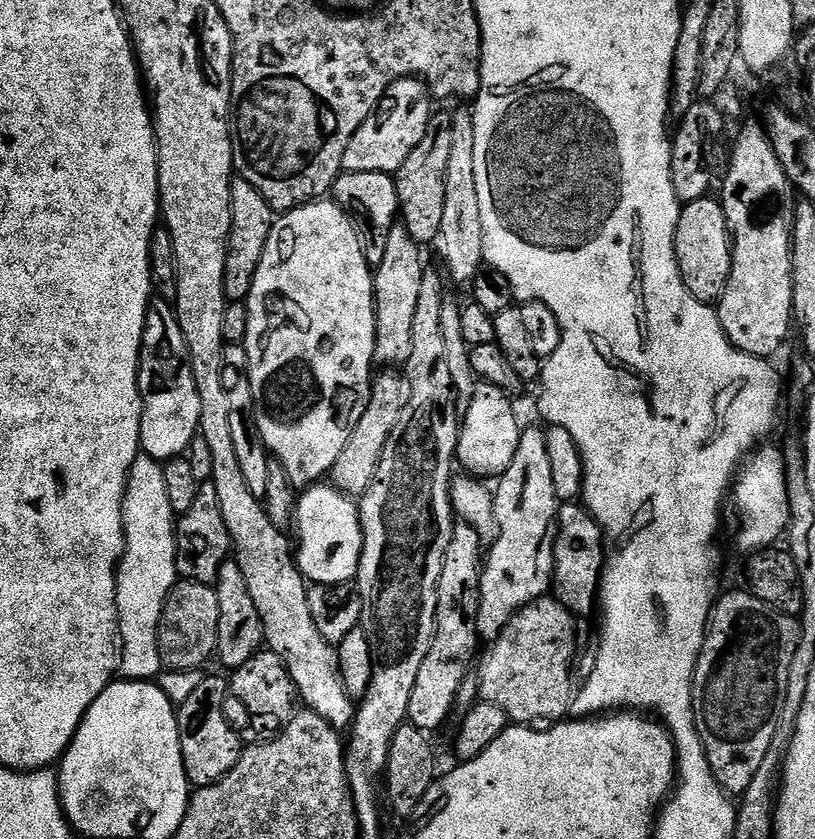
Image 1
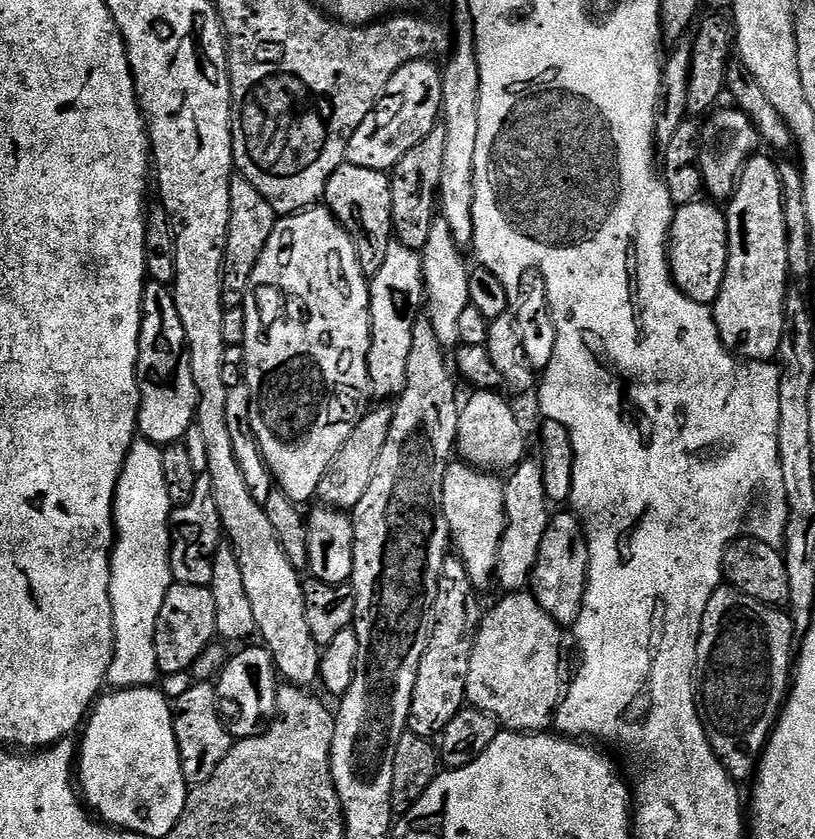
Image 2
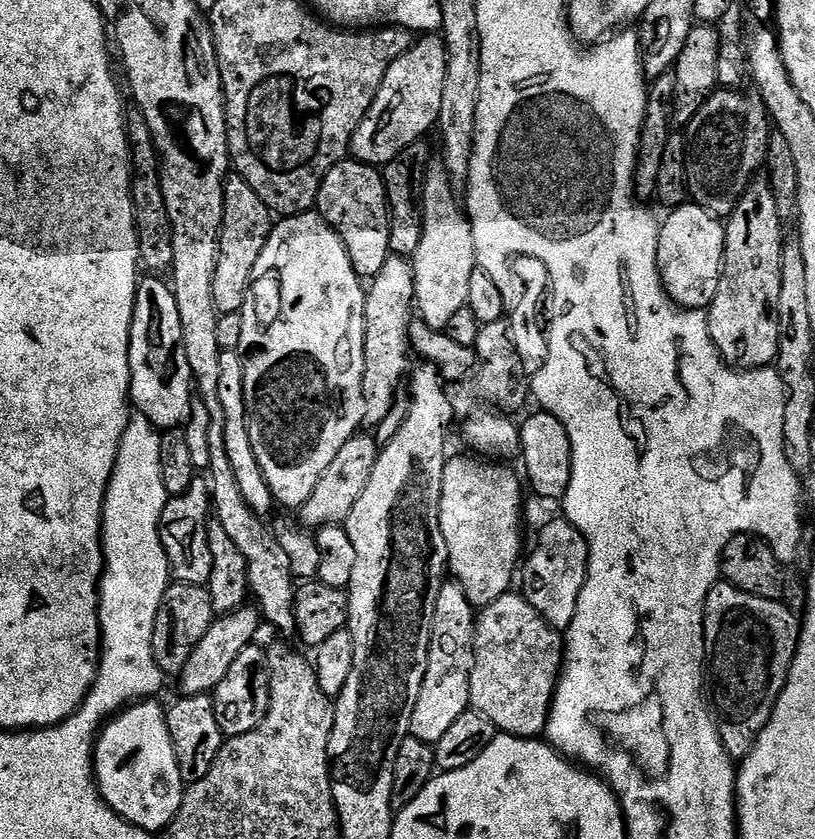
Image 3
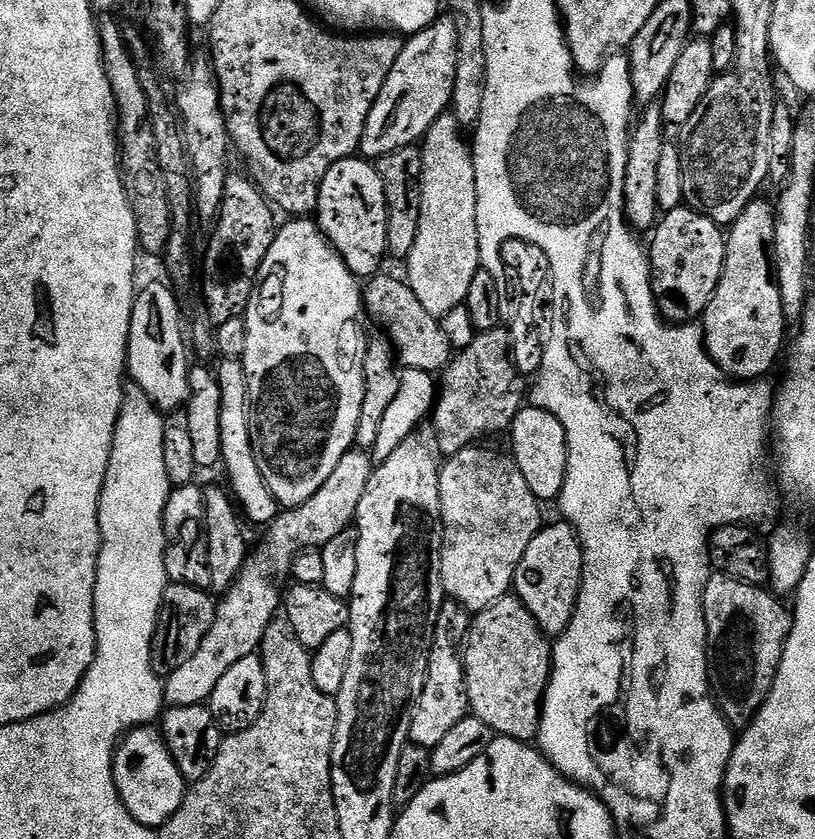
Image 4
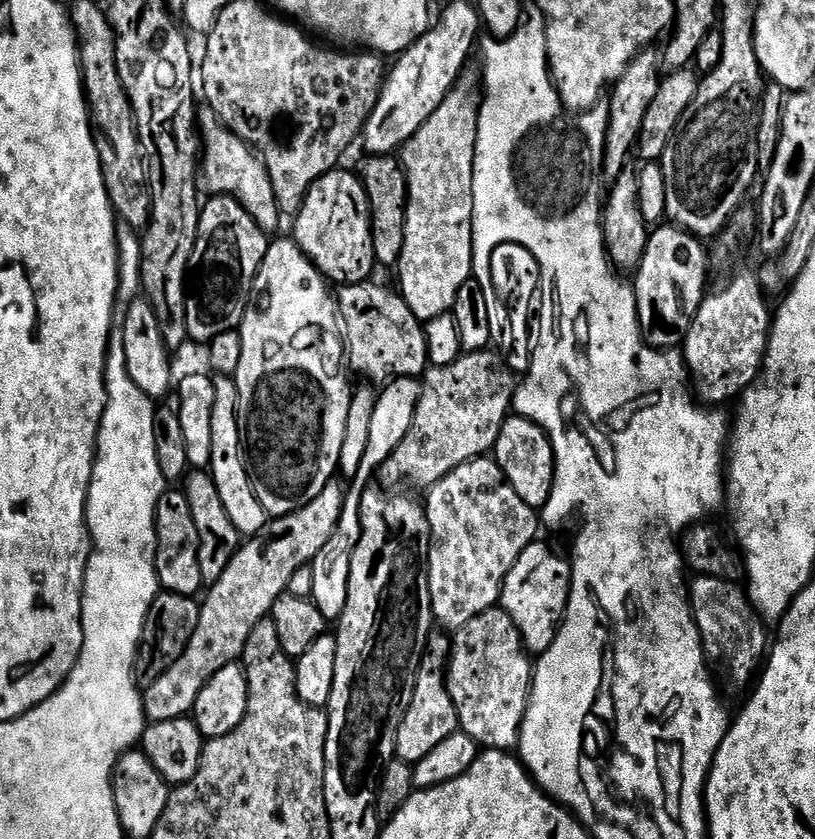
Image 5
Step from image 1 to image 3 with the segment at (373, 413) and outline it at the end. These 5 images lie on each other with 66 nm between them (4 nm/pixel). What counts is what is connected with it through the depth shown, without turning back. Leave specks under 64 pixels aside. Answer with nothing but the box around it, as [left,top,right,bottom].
[298,430,381,530]

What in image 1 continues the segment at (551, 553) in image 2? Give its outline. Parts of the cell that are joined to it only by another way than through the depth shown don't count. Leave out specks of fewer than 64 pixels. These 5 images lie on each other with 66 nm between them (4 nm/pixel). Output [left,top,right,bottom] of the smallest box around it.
[551,502,606,618]

